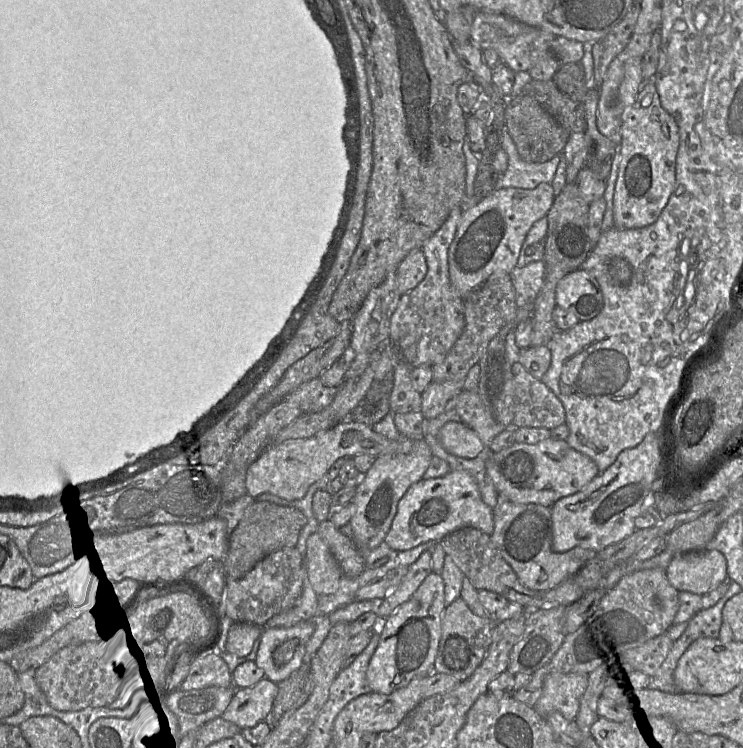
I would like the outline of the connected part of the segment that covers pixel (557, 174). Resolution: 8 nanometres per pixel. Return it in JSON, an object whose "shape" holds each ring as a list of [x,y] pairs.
{"shape":[[[507,131],[503,133],[501,147],[507,153],[508,166],[504,173],[497,176],[494,189],[533,189],[546,182],[551,183],[555,197],[566,185],[566,161],[562,155],[542,163],[527,162],[520,157]]]}

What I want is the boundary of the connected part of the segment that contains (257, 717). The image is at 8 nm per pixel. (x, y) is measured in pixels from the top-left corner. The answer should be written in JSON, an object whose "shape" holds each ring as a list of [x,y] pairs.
{"shape":[[[267,678],[251,688],[236,689],[222,718],[241,729],[253,728],[268,718],[277,694],[278,685]]]}

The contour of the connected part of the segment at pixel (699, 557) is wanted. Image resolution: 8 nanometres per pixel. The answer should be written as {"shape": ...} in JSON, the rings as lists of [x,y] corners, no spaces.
{"shape":[[[715,549],[675,554],[666,568],[666,575],[678,591],[704,595],[726,580],[727,561]]]}

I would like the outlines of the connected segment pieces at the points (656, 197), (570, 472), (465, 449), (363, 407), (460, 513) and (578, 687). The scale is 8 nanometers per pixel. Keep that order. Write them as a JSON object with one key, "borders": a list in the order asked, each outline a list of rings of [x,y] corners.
{"borders":[[[[645,81],[633,104],[622,113],[620,164],[613,198],[614,226],[642,228],[653,224],[667,205],[676,181],[679,127],[661,105],[653,81]]],[[[548,438],[536,444],[514,443],[492,453],[486,471],[497,494],[517,504],[540,504],[552,507],[559,499],[582,490],[600,472],[587,455],[572,448],[566,440]]],[[[461,421],[447,422],[440,430],[440,442],[448,453],[461,458],[475,458],[484,450],[478,434]]],[[[393,376],[382,381],[373,382],[364,399],[351,413],[349,419],[354,422],[373,426],[385,418],[390,412],[390,396],[393,389]]],[[[450,470],[434,479],[421,479],[410,486],[397,506],[397,513],[384,542],[392,549],[406,551],[427,542],[437,543],[456,530],[473,527],[491,535],[493,511],[481,497],[475,479],[466,471]]],[[[550,674],[544,680],[542,695],[534,709],[545,719],[551,712],[558,711],[567,720],[575,721],[587,685],[587,675]]]]}

